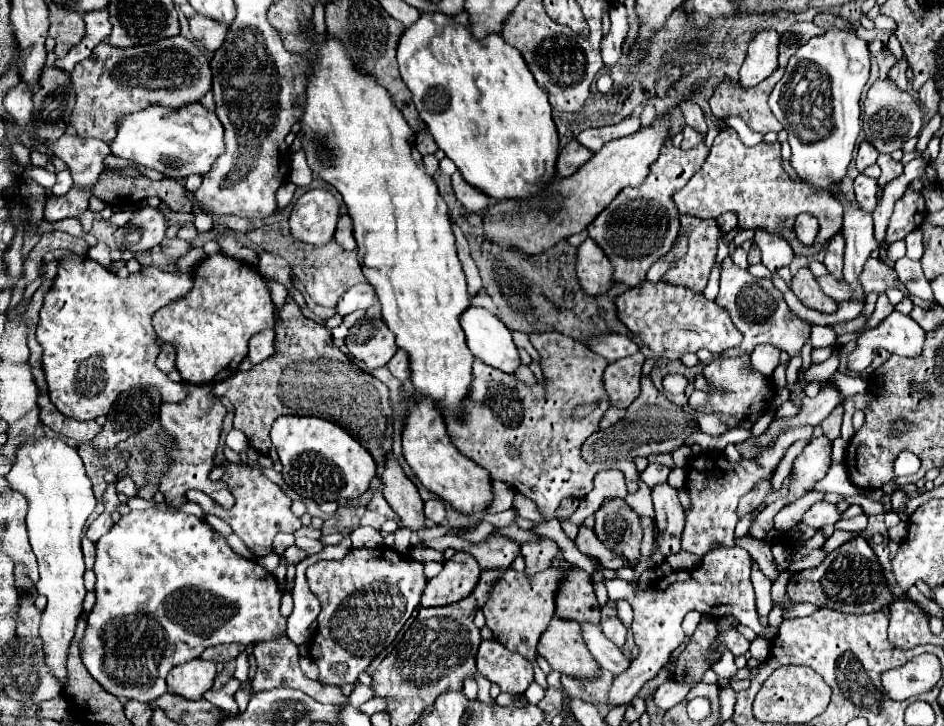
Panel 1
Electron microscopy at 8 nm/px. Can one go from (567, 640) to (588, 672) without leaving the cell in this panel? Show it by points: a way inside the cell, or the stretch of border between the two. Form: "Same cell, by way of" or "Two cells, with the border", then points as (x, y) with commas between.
Same cell, by way of (584, 662)

